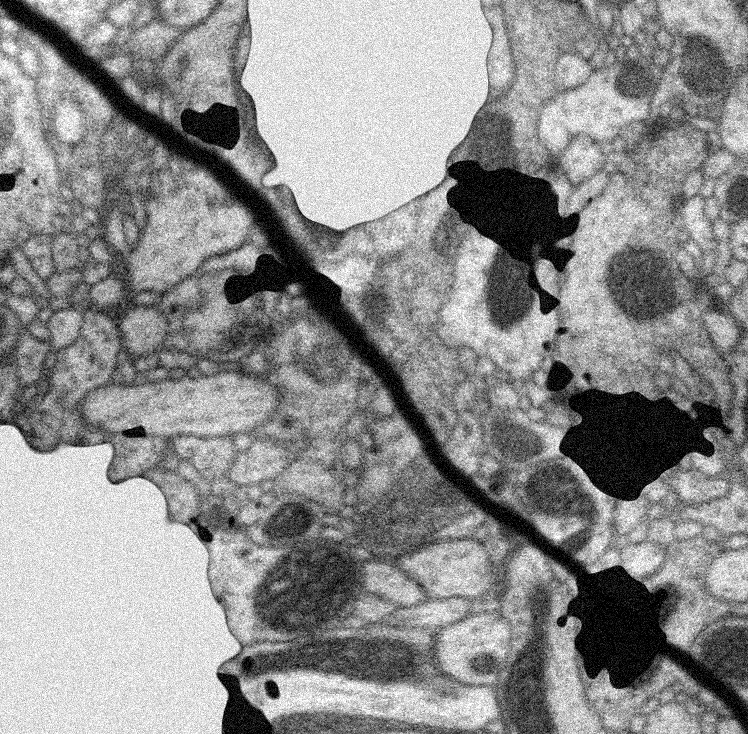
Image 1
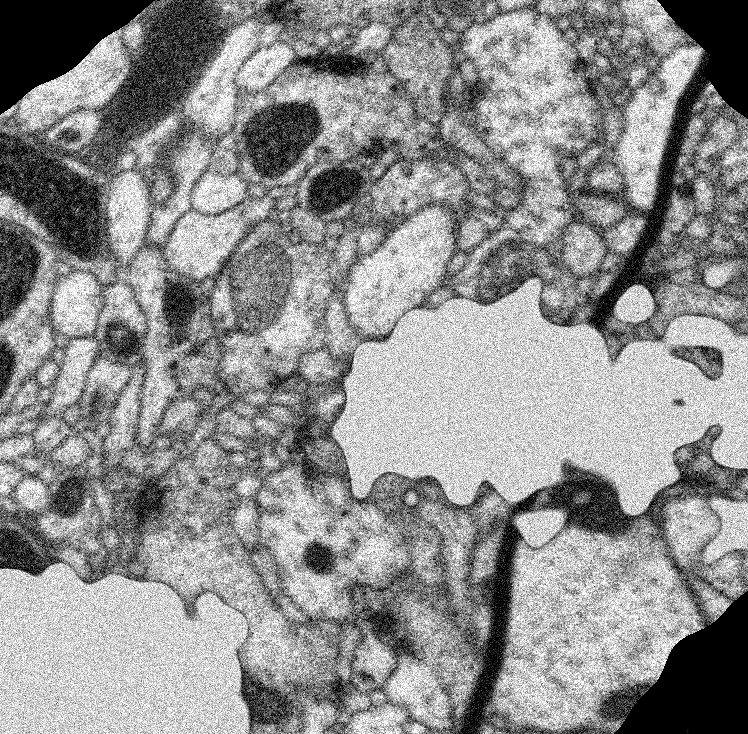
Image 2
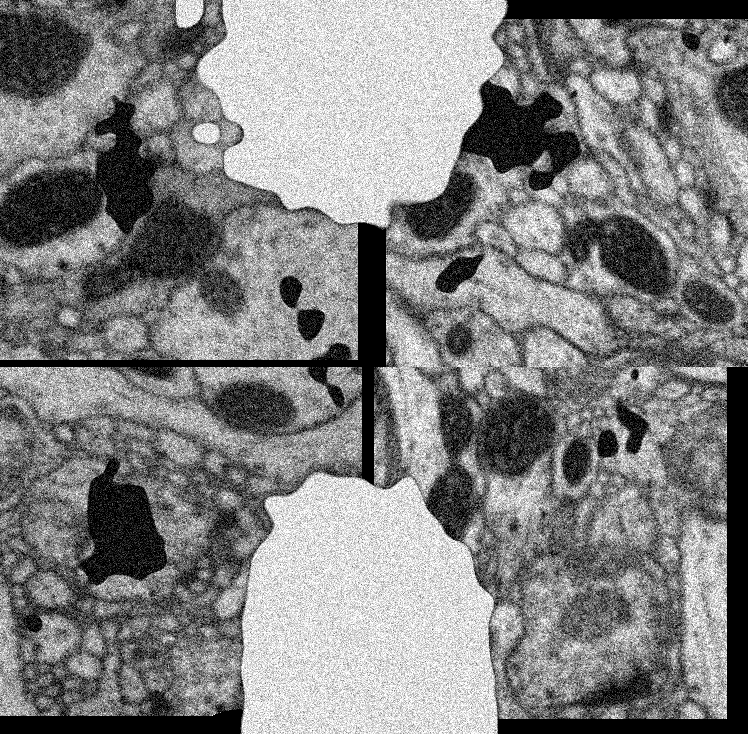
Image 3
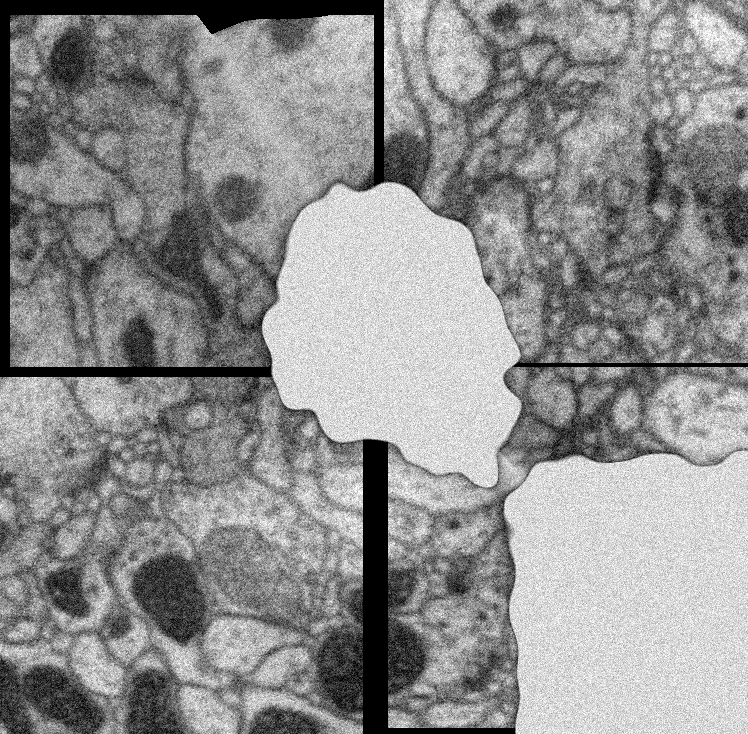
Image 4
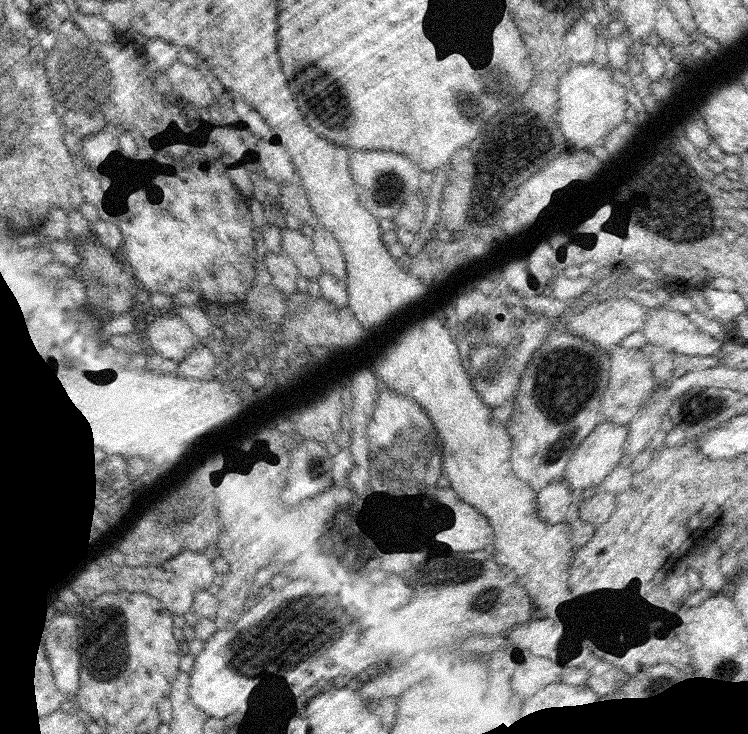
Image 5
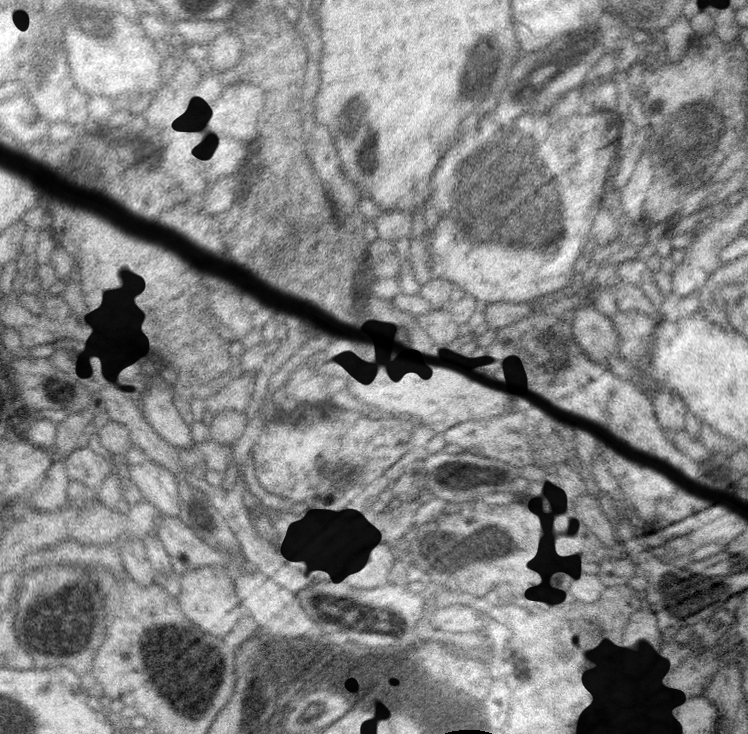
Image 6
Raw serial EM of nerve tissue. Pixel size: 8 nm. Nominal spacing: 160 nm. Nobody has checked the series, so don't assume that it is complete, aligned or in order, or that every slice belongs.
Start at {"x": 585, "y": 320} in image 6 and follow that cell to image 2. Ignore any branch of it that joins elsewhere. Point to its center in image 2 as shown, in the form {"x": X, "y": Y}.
{"x": 582, "y": 249}

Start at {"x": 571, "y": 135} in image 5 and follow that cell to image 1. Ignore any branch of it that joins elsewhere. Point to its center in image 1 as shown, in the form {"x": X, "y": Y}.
{"x": 601, "y": 110}

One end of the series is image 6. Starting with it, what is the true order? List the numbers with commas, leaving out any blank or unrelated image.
6, 2, 4, 1, 3, 5

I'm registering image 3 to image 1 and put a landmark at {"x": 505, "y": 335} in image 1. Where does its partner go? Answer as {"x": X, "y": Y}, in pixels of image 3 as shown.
{"x": 4, "y": 222}

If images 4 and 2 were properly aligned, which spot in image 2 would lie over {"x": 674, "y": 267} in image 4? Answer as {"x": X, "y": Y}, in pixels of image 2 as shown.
{"x": 739, "y": 249}

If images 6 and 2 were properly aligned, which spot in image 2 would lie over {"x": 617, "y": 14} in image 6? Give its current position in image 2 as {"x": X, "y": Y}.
{"x": 737, "y": 489}

